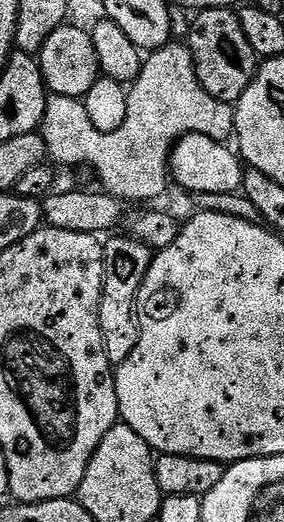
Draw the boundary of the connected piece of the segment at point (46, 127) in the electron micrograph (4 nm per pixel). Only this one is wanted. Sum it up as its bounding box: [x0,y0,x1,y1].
[40,41,235,204]

